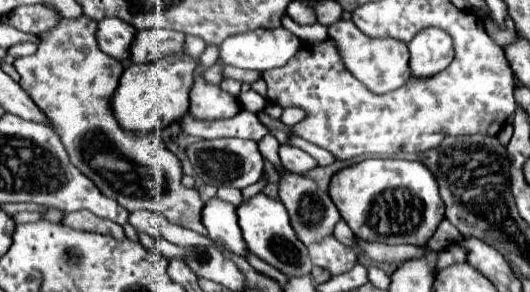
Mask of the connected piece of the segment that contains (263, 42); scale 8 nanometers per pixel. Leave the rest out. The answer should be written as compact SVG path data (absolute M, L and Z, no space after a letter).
M276 28L276 30L252 30L252 32L244 32L244 34L236 34L226 38L220 44L220 58L224 60L224 64L232 64L244 70L270 70L270 68L278 68L284 66L300 48L300 38L294 36L290 30L286 28Z

